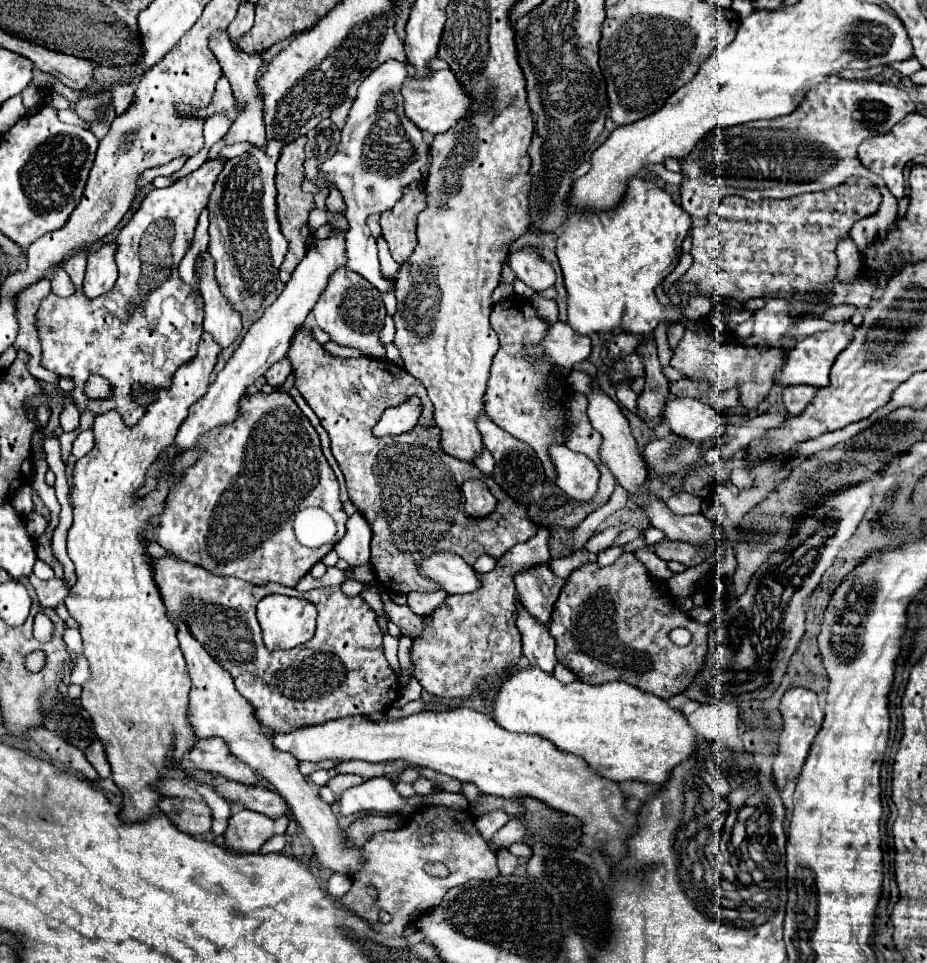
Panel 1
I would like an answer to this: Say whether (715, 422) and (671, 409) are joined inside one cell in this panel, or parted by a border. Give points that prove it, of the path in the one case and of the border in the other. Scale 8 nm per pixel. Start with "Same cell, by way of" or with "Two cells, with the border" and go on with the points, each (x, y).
Same cell, by way of (693, 416)

